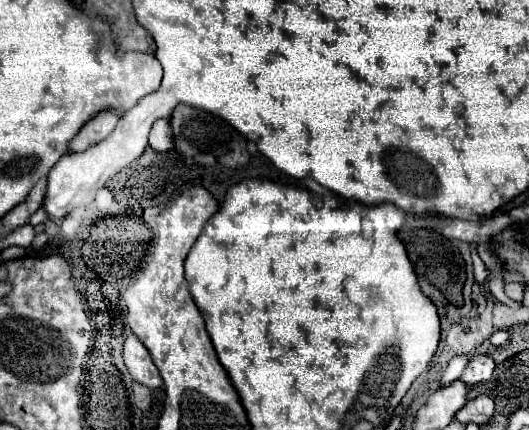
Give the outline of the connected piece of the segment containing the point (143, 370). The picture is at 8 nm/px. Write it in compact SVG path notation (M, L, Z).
M131 335L131 339L125 341L123 359L125 359L125 365L127 365L129 373L131 373L131 377L137 383L141 383L141 385L145 385L149 389L157 389L157 387L163 385L163 379L161 379L161 375L159 375L159 371L157 371L157 367L153 363L147 347L137 337Z

